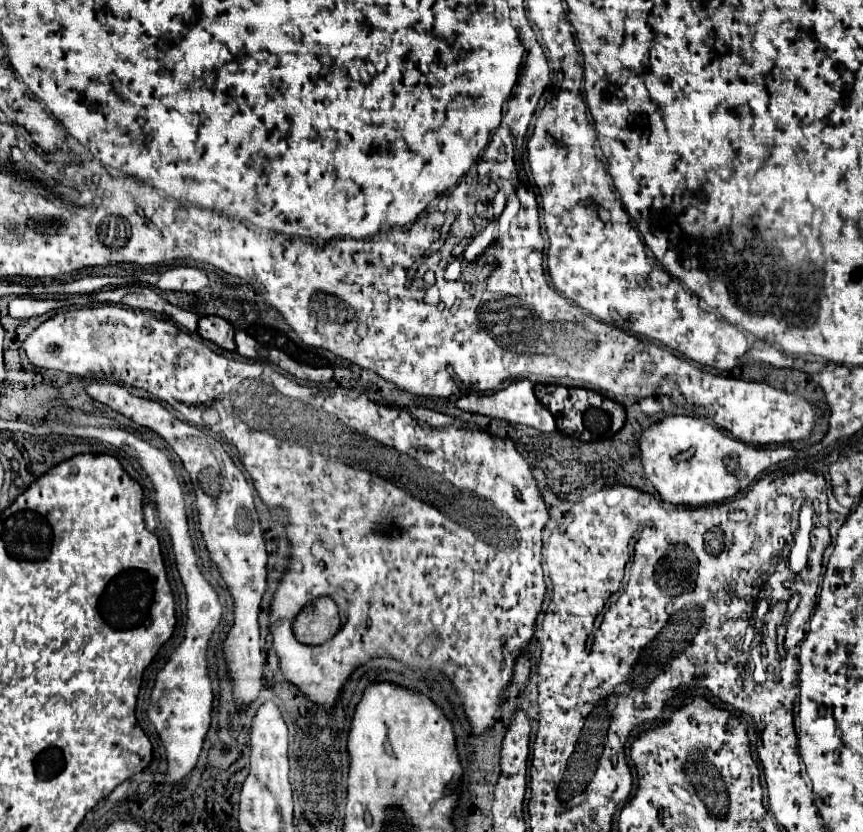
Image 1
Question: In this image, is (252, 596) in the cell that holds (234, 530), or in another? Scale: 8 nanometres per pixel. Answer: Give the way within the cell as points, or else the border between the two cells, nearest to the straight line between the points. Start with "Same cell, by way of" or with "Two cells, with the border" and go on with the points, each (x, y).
Same cell, by way of (242, 594)

